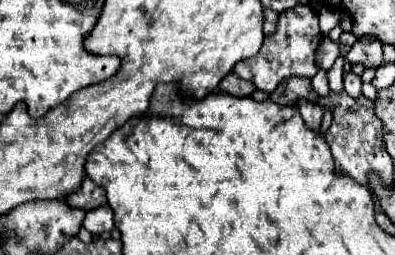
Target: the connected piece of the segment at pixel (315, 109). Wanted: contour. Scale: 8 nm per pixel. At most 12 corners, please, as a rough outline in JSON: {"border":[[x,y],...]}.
{"border":[[302,99],[298,109],[304,123],[318,131],[322,107],[318,103]]}

